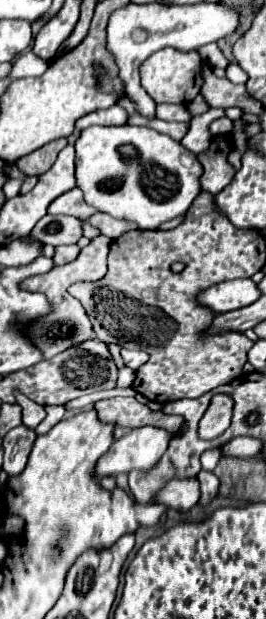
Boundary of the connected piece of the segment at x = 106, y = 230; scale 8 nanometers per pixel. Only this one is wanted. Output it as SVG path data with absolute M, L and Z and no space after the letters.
M95 212L95 214L89 218L89 224L95 226L101 234L107 234L111 240L115 240L117 236L121 236L121 234L127 232L127 230L137 228L135 224L127 224L127 222L123 222L123 220L115 220L111 214L105 214L105 212Z

